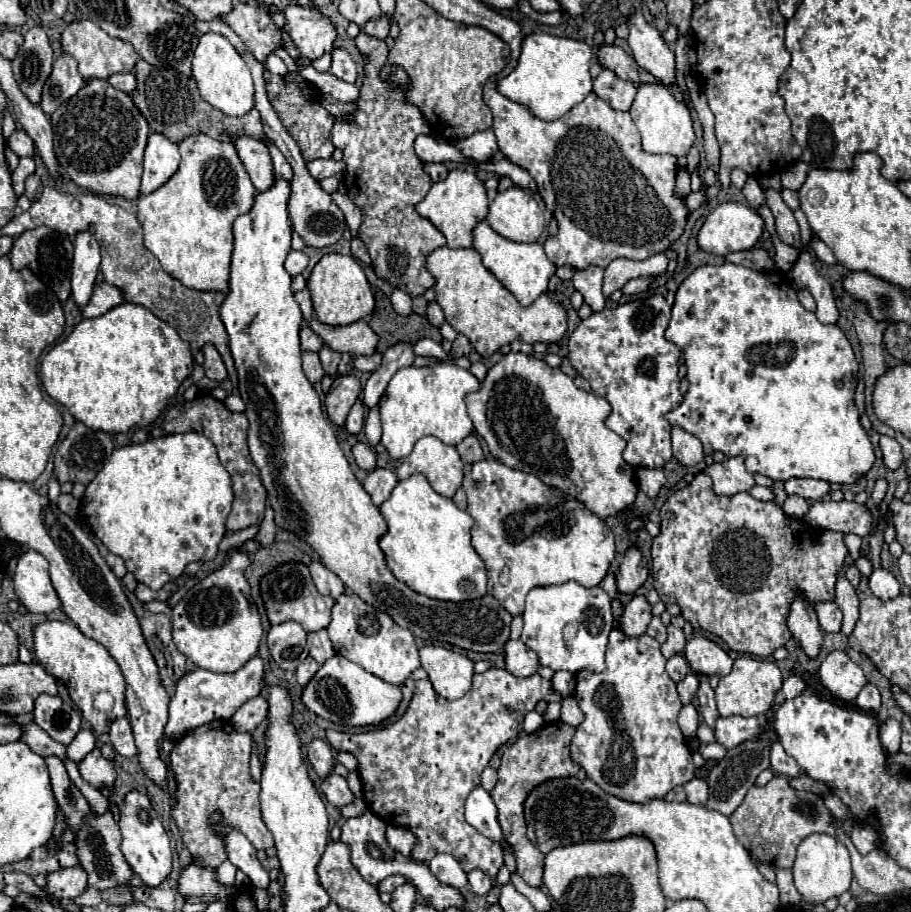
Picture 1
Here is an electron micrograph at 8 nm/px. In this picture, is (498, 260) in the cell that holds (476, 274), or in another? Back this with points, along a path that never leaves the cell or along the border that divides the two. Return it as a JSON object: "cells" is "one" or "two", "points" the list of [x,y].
{"cells":"two","points":[[472,248],[481,255],[483,265],[495,275],[503,284],[503,287],[506,287],[523,307],[527,307]]}

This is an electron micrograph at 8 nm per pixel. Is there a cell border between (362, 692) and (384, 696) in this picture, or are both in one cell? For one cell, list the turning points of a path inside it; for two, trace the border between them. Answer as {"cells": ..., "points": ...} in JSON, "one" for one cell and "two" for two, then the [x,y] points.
{"cells":"one","points":[[373,695]]}

